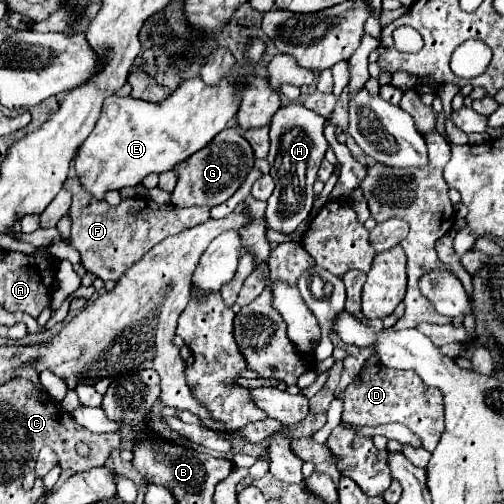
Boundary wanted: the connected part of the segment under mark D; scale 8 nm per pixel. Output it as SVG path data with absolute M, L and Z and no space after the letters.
M382 363L368 365L358 377L338 395L342 399L342 421L356 427L378 427L387 423L402 423L422 439L424 449L434 451L444 431L444 397L436 387L422 383L414 371L388 369Z

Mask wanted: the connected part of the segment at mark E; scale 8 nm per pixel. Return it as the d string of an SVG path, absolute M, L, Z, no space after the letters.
M200 77L184 81L162 103L118 95L108 97L94 131L80 145L74 161L80 185L100 201L112 189L120 191L122 187L140 185L150 173L160 175L172 171L234 123L236 105L236 85L224 81L216 87L208 87Z

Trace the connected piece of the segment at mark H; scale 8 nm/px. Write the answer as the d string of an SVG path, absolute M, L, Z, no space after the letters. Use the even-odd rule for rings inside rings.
M302 103L284 105L274 113L270 121L270 153L266 159L270 163L270 175L276 183L276 189L270 195L266 207L268 229L288 235L294 233L304 219L308 219L314 201L312 185L316 181L316 171L328 149L324 127L324 117L306 109Z

